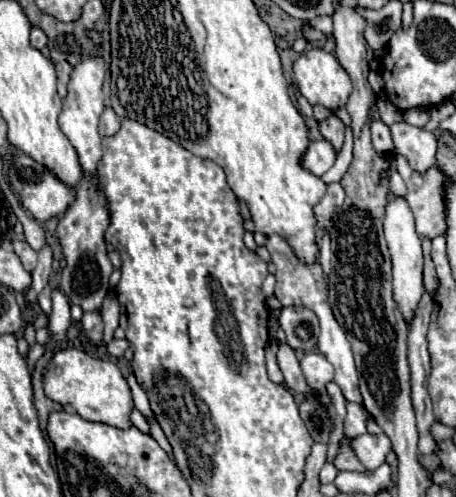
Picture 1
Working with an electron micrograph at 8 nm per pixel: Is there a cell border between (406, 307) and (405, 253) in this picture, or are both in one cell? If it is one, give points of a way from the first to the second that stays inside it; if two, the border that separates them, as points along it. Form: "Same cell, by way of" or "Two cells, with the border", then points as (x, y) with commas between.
Same cell, by way of (408, 280)

